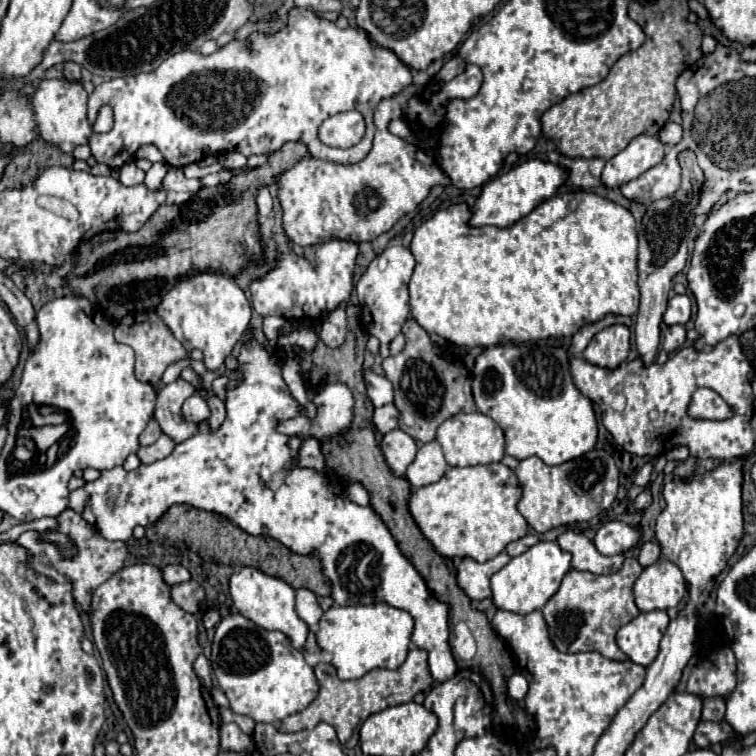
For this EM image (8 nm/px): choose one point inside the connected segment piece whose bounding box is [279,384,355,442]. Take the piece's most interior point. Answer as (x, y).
(334, 404)

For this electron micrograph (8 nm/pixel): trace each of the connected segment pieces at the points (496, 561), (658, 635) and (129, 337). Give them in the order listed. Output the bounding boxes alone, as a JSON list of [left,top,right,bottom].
[[457,552,511,600],[617,610,669,666],[115,312,187,382]]

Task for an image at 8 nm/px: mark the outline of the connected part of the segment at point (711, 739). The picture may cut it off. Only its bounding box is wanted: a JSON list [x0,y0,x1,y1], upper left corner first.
[693,720,735,748]

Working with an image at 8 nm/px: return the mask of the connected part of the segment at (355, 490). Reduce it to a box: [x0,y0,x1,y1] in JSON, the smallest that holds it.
[349,482,369,506]

